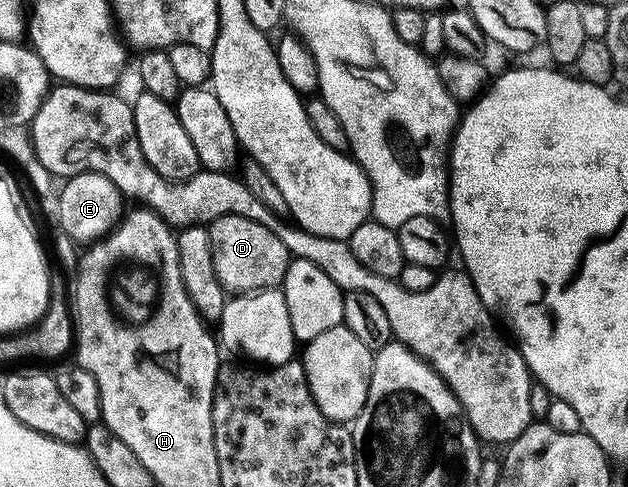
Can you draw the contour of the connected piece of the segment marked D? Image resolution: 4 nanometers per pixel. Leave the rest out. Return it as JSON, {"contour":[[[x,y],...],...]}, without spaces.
{"contour":[[[222,216],[207,228],[211,243],[213,270],[221,286],[231,294],[259,292],[263,288],[279,288],[285,278],[289,253],[285,242],[261,222],[240,216]]]}

